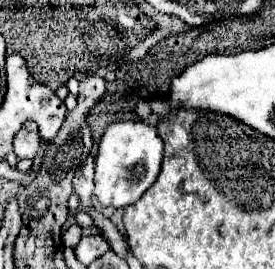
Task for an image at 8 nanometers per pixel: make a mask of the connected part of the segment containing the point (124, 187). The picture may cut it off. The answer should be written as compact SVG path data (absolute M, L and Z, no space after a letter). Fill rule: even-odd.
M119 120L107 126L99 142L101 158L95 164L95 198L103 208L135 204L157 180L163 162L163 138L153 126L135 120Z

